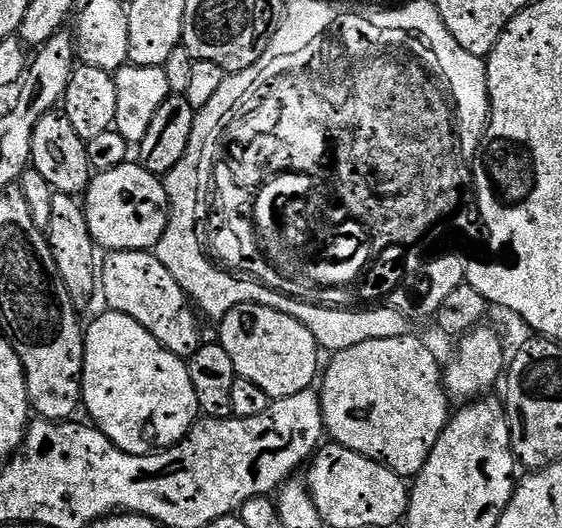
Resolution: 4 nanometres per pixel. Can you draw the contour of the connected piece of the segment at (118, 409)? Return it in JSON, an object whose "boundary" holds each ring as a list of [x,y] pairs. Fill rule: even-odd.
{"boundary":[[[107,309],[105,313],[84,330],[86,347],[82,365],[81,405],[84,410],[86,406],[90,413],[89,421],[125,454],[153,454],[159,450],[168,450],[181,442],[200,418],[189,365],[168,352],[168,348],[164,348],[160,340],[148,332],[148,328],[136,324],[132,316],[124,316],[112,309]]]}

